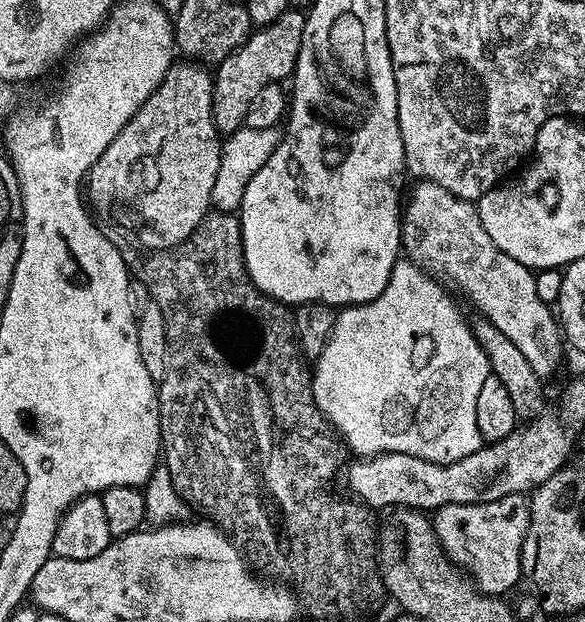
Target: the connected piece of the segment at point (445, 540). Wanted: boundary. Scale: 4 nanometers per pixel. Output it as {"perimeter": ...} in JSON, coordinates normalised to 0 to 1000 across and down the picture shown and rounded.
{"perimeter":[[[894,793],[865,796],[850,805],[812,812],[810,809],[769,809],[744,820],[742,842],[745,857],[752,863],[752,878],[766,897],[785,908],[809,934],[817,937],[824,953],[843,957],[868,957],[887,934],[892,934],[889,900],[892,899],[892,873],[899,867],[899,854],[906,841],[904,801]]]}

